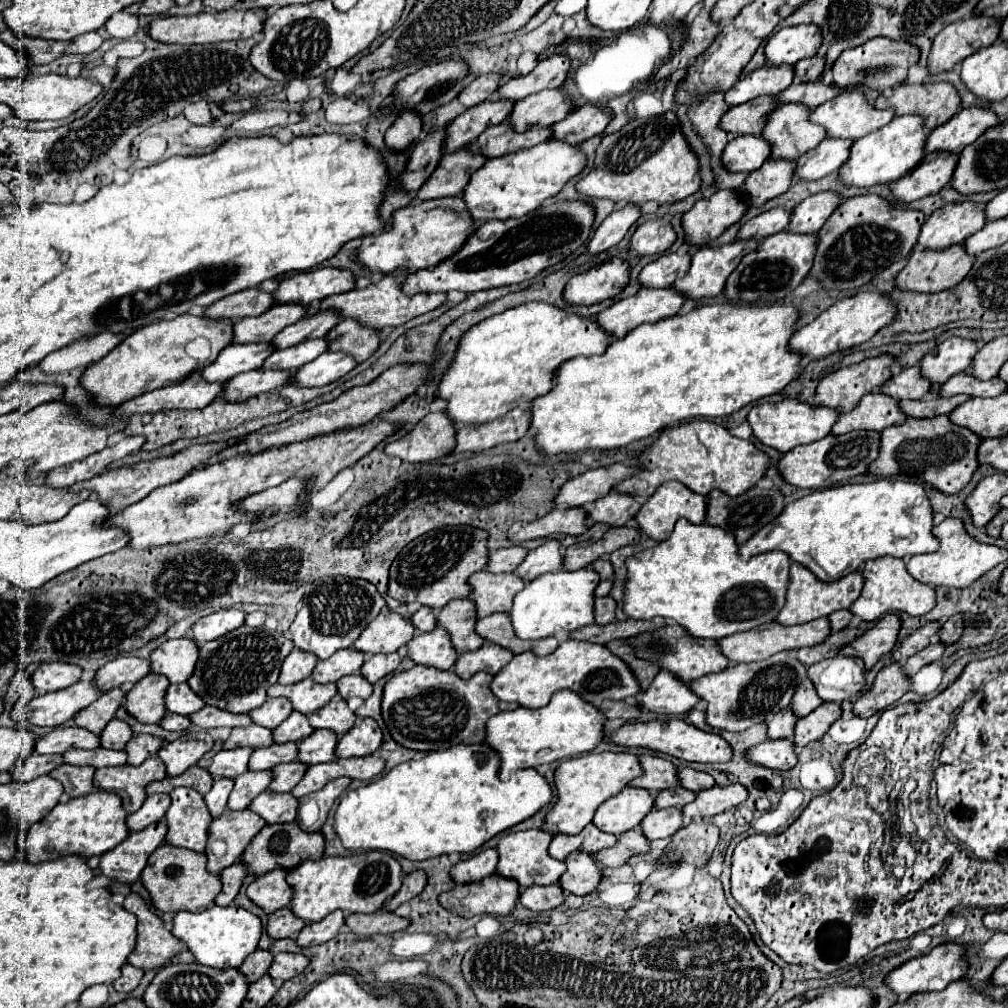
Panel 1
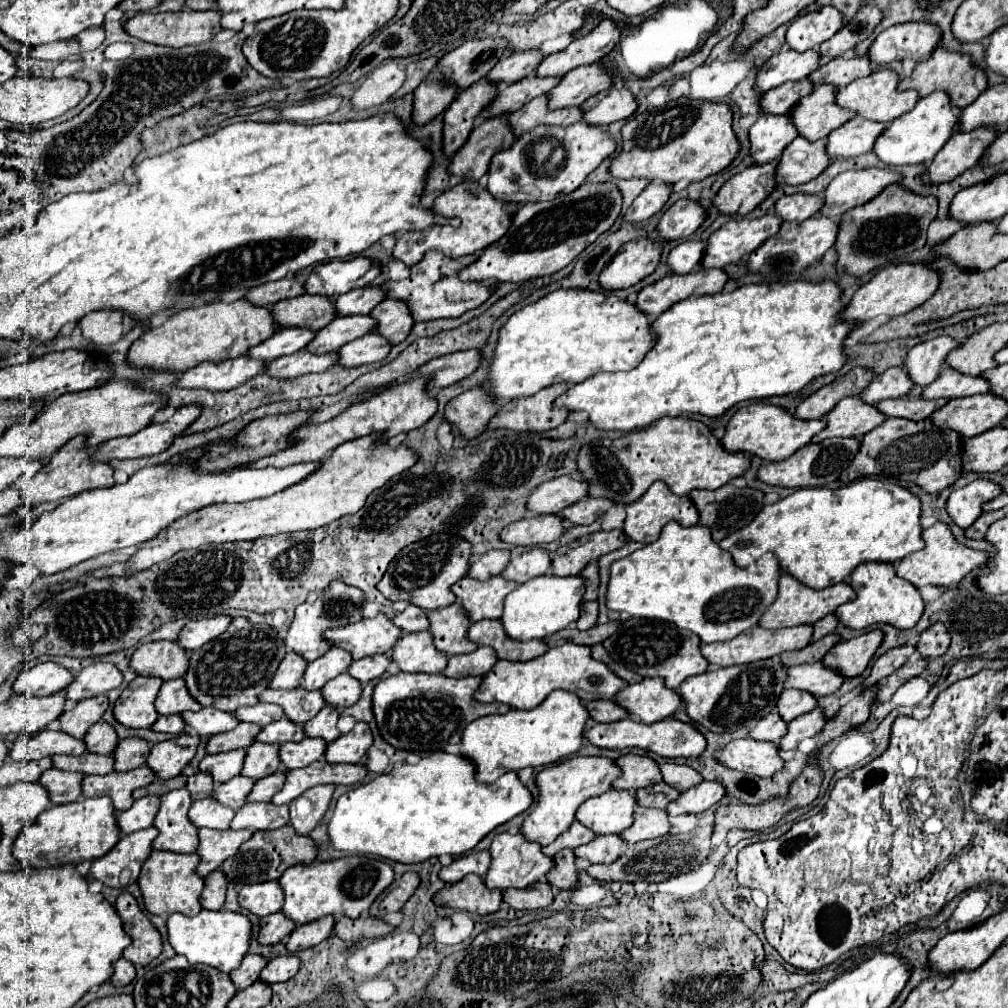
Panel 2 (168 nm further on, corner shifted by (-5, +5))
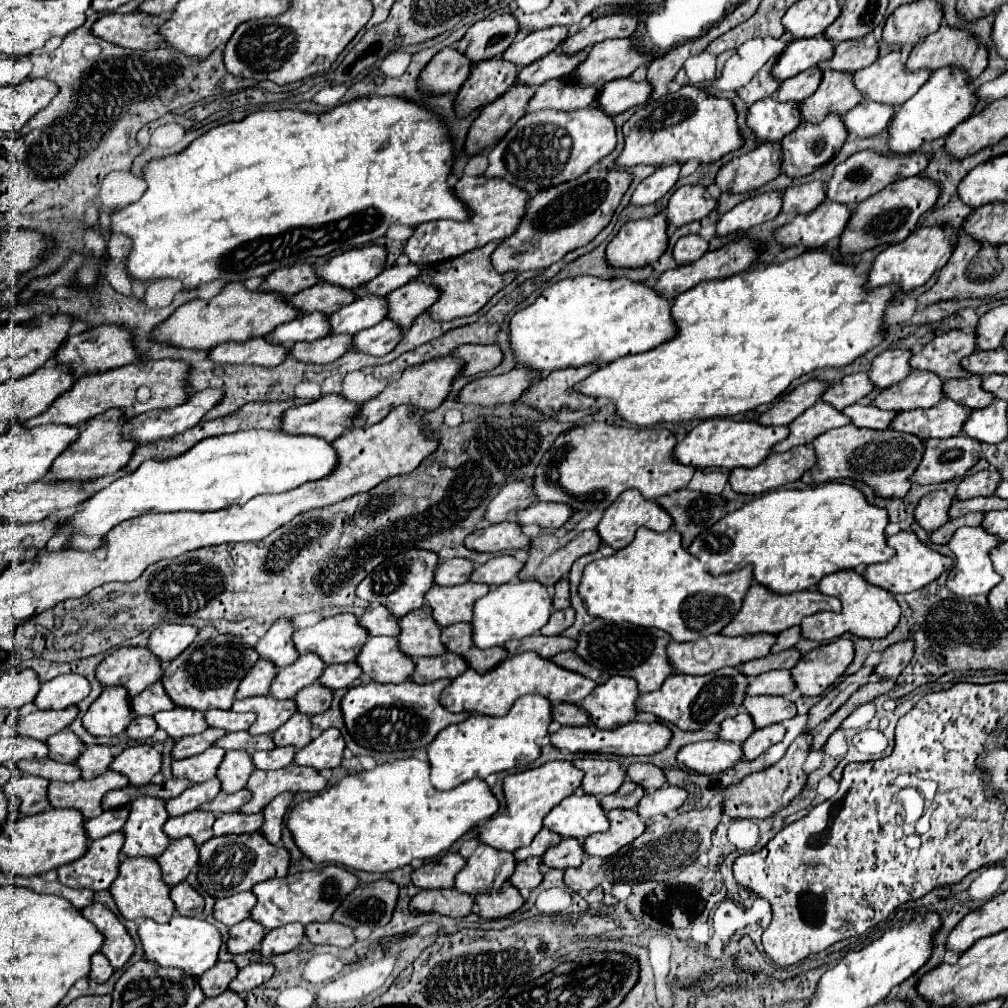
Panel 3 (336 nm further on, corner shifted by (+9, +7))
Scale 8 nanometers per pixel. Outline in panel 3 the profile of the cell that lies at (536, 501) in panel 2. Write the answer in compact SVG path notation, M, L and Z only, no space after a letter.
M510 482L490 502L490 506L486 510L486 520L490 524L516 520L518 512L528 508L536 500L538 500L538 496L530 482Z

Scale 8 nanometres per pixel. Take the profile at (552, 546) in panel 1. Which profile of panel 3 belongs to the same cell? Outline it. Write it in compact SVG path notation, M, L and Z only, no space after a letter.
M502 554L502 556L488 560L486 564L478 566L470 580L472 582L484 582L488 586L500 586L500 584L510 582L514 576L518 576L518 572L522 568L524 568L524 562L518 562L510 554Z

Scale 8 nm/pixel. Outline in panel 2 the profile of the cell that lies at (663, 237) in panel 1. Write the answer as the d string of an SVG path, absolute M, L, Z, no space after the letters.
M678 200L658 222L658 234L664 240L688 238L706 220L706 210L698 200Z

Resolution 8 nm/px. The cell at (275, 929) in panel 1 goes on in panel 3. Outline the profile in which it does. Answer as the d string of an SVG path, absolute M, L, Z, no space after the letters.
M246 918L238 924L234 924L230 928L230 940L228 940L228 950L232 954L244 954L250 952L254 948L258 948L258 944L262 942L266 934L266 928L262 928L262 924L254 922L252 918Z

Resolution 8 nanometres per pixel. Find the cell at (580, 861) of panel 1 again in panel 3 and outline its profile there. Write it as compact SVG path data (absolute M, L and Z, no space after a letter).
M534 856L530 860L522 860L518 862L518 868L514 872L514 876L510 878L512 886L516 886L518 890L522 888L536 888L542 882L542 872L540 872L540 858Z

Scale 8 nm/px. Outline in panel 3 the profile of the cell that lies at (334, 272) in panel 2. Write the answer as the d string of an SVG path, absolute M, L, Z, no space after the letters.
M364 246L342 252L314 268L320 282L328 282L346 290L354 290L372 280L386 266L386 250L382 246Z

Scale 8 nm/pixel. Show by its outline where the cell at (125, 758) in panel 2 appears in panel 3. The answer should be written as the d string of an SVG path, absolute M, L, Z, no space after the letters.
M86 746L82 756L78 758L78 766L82 768L82 778L90 780L96 778L98 774L104 774L110 768L110 762L114 760L114 752L110 746Z

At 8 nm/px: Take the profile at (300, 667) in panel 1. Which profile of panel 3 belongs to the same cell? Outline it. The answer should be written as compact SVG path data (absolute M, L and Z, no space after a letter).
M260 658L258 664L248 672L248 676L244 676L242 684L238 686L236 698L270 694L270 686L272 686L272 680L274 680L276 672L278 672L278 668L270 660Z

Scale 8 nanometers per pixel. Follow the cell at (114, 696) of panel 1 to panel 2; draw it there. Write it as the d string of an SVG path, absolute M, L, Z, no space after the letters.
M94 696L88 700L80 700L76 706L68 706L58 716L60 730L72 738L82 738L86 730L102 718L106 708L108 708L106 696Z

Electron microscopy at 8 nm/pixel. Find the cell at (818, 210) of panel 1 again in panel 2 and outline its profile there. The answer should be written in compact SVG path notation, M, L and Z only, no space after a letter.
M860 168L836 176L824 192L824 208L820 216L840 218L850 208L870 202L886 186L902 180L902 174L890 168Z

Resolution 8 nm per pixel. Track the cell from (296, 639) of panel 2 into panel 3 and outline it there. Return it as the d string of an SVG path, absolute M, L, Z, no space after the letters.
M278 618L270 626L266 636L262 636L258 640L258 644L254 648L258 650L258 654L262 658L272 660L278 668L288 666L298 658L298 650L294 648L294 642L292 642L294 632L296 632L296 628L290 618Z

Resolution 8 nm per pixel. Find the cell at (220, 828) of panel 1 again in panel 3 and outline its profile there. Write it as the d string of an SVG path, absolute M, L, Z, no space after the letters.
M184 836L180 840L172 840L170 848L166 848L166 852L156 860L162 868L164 882L176 886L178 882L186 880L190 870L198 864L198 858L196 842L190 836Z

